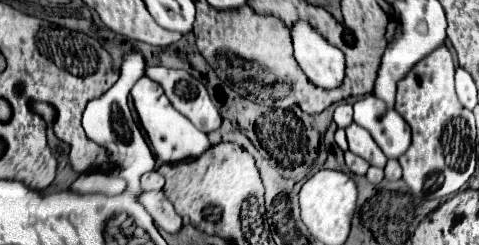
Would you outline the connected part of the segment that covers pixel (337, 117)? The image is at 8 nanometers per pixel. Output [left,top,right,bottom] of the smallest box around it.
[334,102,352,128]

